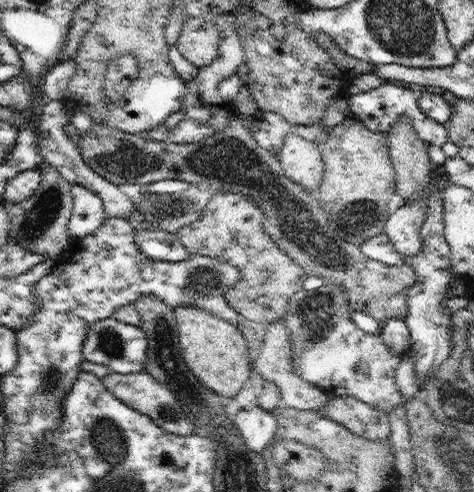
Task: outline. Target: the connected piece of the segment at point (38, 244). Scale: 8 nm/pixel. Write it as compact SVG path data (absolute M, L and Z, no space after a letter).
M43 161L38 170L42 173L40 186L25 200L17 203L4 202L10 217L9 241L18 241L23 249L43 254L57 263L68 244L68 223L73 211L71 184L61 177L61 172Z

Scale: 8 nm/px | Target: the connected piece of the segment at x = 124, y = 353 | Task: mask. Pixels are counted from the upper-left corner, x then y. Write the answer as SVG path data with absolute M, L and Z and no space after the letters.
M113 317L96 320L94 324L90 324L82 349L85 360L93 364L102 364L113 372L130 374L146 370L146 334L137 325L120 322Z

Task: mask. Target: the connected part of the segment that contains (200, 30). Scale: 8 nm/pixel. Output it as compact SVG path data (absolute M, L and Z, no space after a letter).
M190 17L183 24L176 48L196 68L207 67L220 54L222 29L200 17Z

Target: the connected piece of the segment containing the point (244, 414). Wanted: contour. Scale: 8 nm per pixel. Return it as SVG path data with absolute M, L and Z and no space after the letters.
M258 405L248 411L240 411L236 415L234 428L250 450L262 453L276 433L277 420L273 413Z

